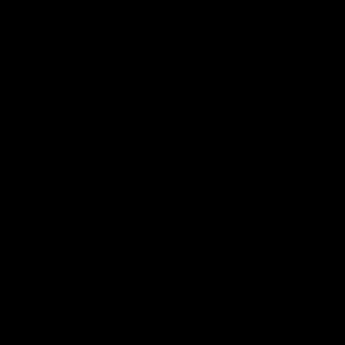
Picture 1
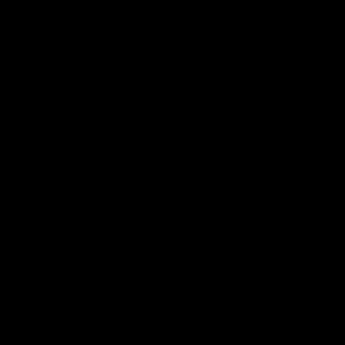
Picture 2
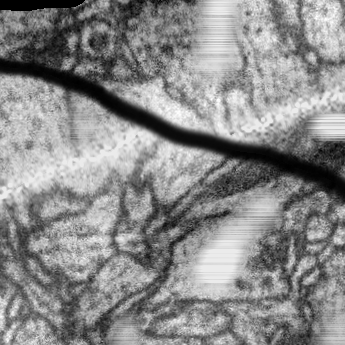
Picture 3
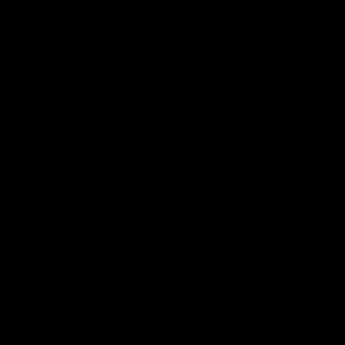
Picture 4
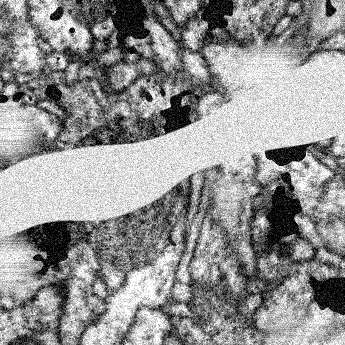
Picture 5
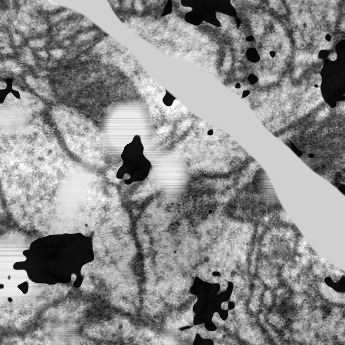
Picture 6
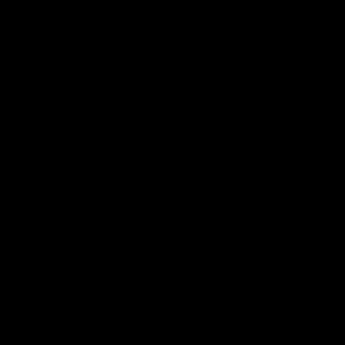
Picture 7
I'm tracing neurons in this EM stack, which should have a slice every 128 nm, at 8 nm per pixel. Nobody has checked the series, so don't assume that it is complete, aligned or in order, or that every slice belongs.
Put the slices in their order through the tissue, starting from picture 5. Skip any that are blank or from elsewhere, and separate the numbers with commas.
5, 6, 3

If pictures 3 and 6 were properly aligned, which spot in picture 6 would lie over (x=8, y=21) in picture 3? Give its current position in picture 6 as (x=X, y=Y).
(x=4, y=24)

